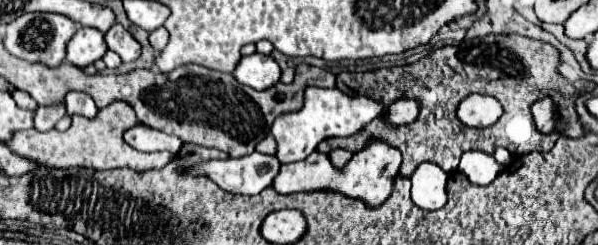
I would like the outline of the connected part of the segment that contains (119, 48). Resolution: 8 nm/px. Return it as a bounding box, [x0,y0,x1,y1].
[105,23,141,63]

